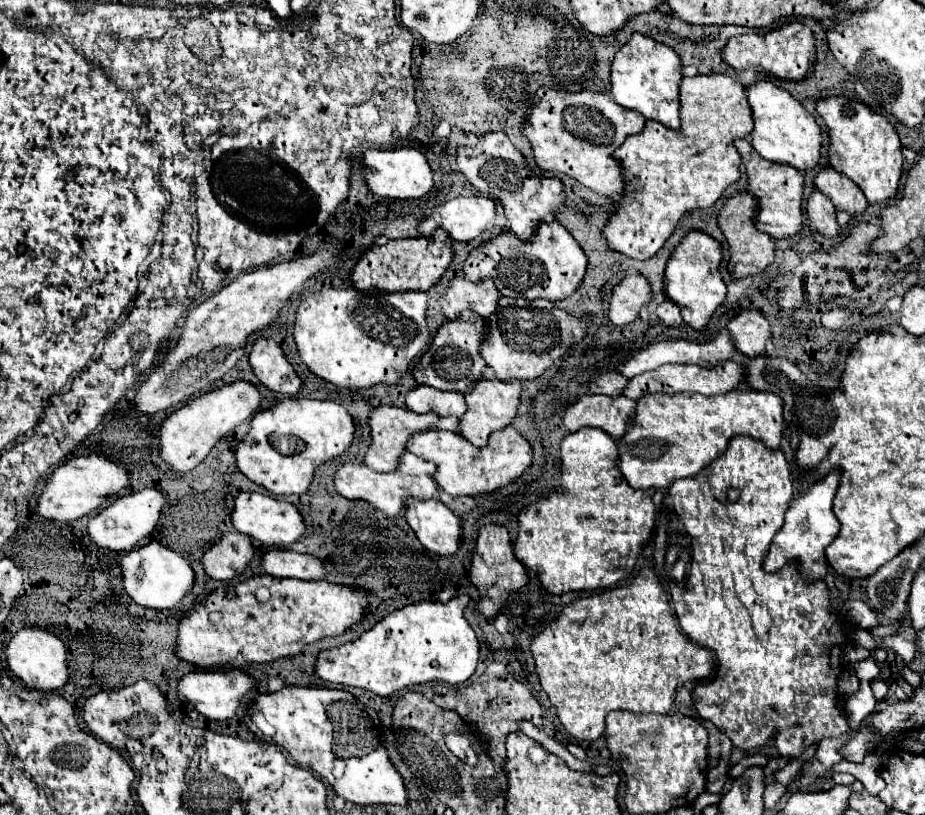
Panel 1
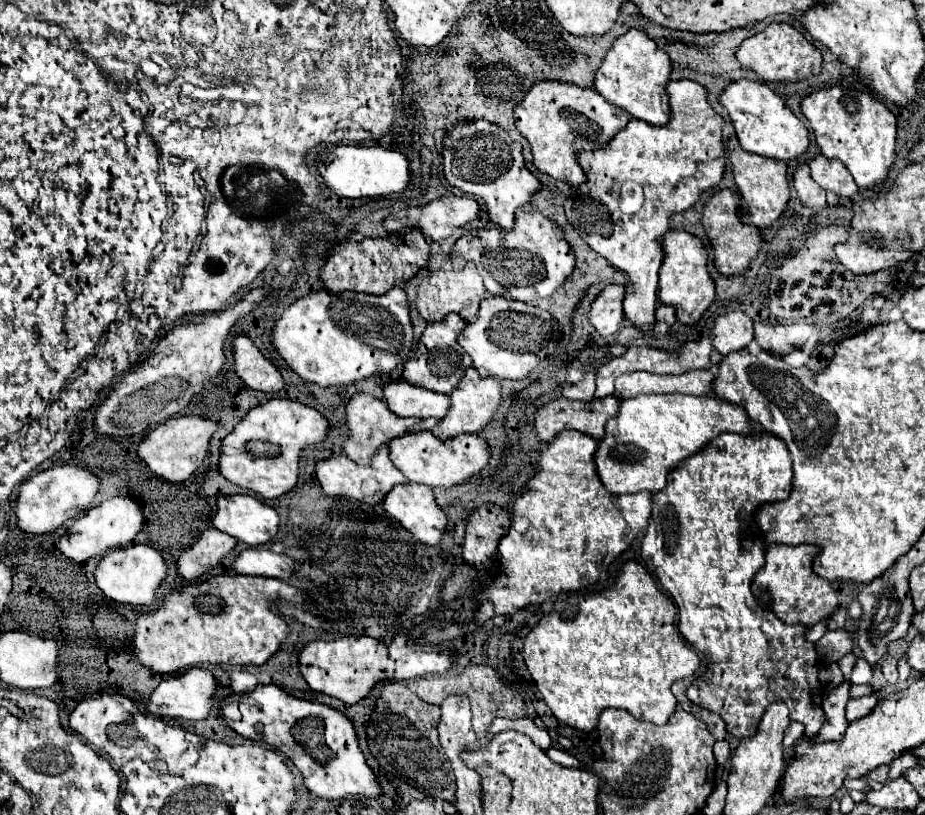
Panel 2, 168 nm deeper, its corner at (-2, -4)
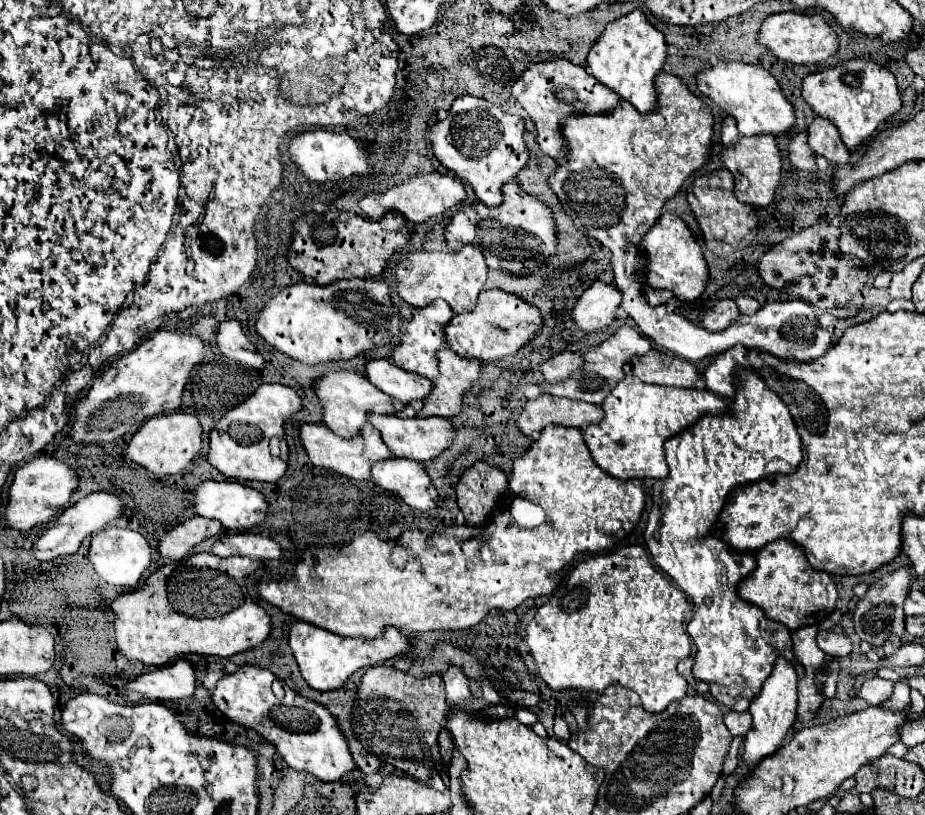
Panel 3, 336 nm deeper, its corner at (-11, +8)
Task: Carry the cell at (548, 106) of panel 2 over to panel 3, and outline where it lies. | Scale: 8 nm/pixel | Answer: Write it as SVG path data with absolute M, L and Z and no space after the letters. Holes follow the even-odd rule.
M550 59L550 61L542 61L528 67L522 73L522 77L512 85L512 95L534 121L540 149L556 161L562 161L568 157L568 145L562 133L566 119L578 117L578 115L608 113L616 109L620 103L620 95L616 95L614 91L608 91L608 87L604 87L602 83L596 83L596 79L592 79L592 75L588 75L584 67L574 65L566 59Z

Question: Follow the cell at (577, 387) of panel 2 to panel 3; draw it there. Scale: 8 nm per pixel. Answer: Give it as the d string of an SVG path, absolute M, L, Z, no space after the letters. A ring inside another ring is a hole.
M564 351L560 355L554 355L550 361L546 361L542 365L542 373L548 383L564 383L564 379L580 371L580 367L584 367L584 357L580 353Z

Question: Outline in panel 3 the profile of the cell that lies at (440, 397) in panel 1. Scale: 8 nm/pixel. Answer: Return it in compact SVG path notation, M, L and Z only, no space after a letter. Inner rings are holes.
M372 359L366 365L368 381L376 385L380 391L398 399L400 403L412 403L416 399L426 399L428 391L432 391L432 381L424 379L416 373L404 371L396 367L390 359Z

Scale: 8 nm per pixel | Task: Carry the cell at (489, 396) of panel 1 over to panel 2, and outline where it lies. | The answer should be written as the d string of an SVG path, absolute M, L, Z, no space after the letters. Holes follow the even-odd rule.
M467 369L465 375L461 377L461 381L457 383L455 391L451 391L449 399L451 399L451 407L449 407L447 415L431 429L431 433L437 437L443 437L443 439L451 439L459 433L477 433L491 421L493 411L501 403L501 383L499 383L499 379L491 379L491 377L481 379L475 369Z

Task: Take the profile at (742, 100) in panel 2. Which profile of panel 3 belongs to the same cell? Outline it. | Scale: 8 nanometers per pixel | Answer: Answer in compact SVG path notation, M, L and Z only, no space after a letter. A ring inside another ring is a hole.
M722 61L710 69L704 69L698 75L698 89L736 119L738 131L742 135L778 137L790 131L796 123L794 107L784 95L780 83L762 67L746 65L742 61Z

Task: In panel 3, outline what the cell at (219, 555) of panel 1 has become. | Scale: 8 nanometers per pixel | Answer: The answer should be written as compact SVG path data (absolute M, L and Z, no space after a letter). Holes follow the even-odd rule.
M192 517L180 523L178 527L174 527L170 533L166 533L158 549L162 557L168 557L172 561L182 561L192 553L196 545L200 545L210 537L216 537L220 531L222 531L222 525L218 521L206 519L206 517Z

